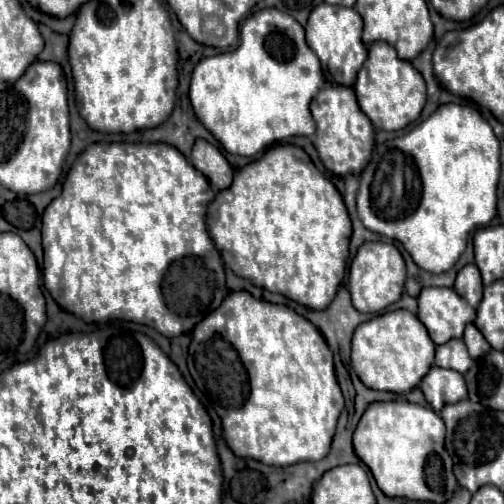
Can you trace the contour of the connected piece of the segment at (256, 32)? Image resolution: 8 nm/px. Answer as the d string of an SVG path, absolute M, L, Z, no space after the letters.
M262 9L244 21L238 49L206 57L194 67L190 101L198 121L228 153L252 157L288 137L314 135L310 101L322 83L322 67L306 45L304 27L288 13Z

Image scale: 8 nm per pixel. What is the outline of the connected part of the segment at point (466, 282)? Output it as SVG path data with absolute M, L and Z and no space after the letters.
M470 263L458 271L454 291L460 297L464 297L472 307L478 307L478 303L482 299L482 289L484 289L482 277L480 277L480 271L474 263Z

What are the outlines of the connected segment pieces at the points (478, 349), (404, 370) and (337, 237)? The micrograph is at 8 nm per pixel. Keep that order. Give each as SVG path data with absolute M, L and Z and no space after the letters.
M474 325L466 327L466 331L464 331L464 343L466 343L468 353L470 353L472 359L480 359L480 355L486 355L492 349L490 343L482 337L482 333Z
M406 309L388 311L356 327L352 337L352 367L366 387L402 395L412 391L430 371L434 349L436 345L416 315Z
M276 145L258 161L242 167L228 189L210 203L206 225L222 261L238 277L270 293L280 293L308 309L326 309L344 279L352 223L338 189L314 167L308 153L296 145Z

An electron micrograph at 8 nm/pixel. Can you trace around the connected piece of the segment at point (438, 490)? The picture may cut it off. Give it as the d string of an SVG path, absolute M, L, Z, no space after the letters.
M388 401L388 403L372 403L356 431L354 431L354 451L360 461L372 471L378 487L386 497L404 497L410 501L430 501L430 503L446 503L458 489L452 457L444 449L444 421L430 407L422 407L408 401Z

